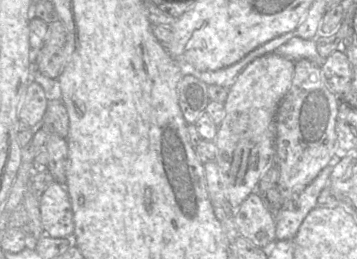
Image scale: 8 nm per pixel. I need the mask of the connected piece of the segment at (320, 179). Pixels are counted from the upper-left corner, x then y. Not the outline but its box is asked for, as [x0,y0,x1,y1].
[275,155,341,240]

